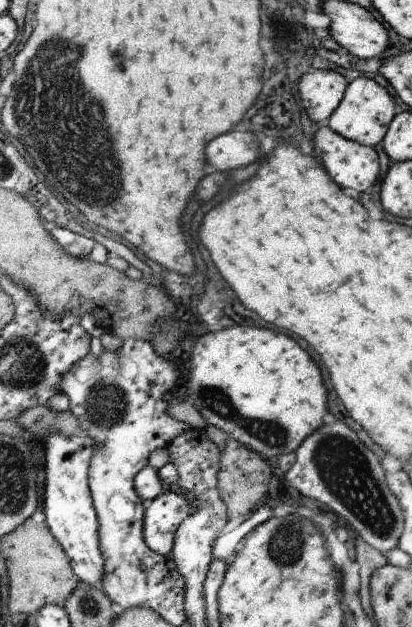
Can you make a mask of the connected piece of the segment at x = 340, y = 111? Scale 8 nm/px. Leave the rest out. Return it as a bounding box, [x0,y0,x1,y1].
[328,76,396,147]

